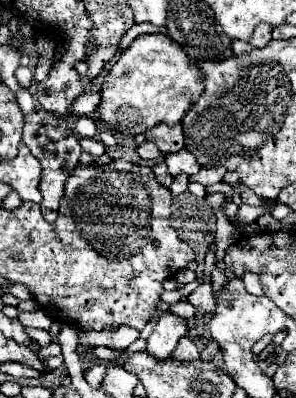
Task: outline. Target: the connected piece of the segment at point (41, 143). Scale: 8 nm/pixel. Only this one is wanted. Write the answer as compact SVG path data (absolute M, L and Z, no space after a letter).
M37 109L33 115L25 117L23 141L31 149L31 153L39 159L39 163L43 167L43 177L39 183L39 191L43 195L41 211L43 211L43 217L49 223L53 223L57 219L57 207L59 207L59 201L63 195L65 179L71 173L71 169L79 163L79 157L81 157L79 141L75 137L75 133L69 129L69 125L63 121L63 117L59 117L55 113L47 113L43 109Z

